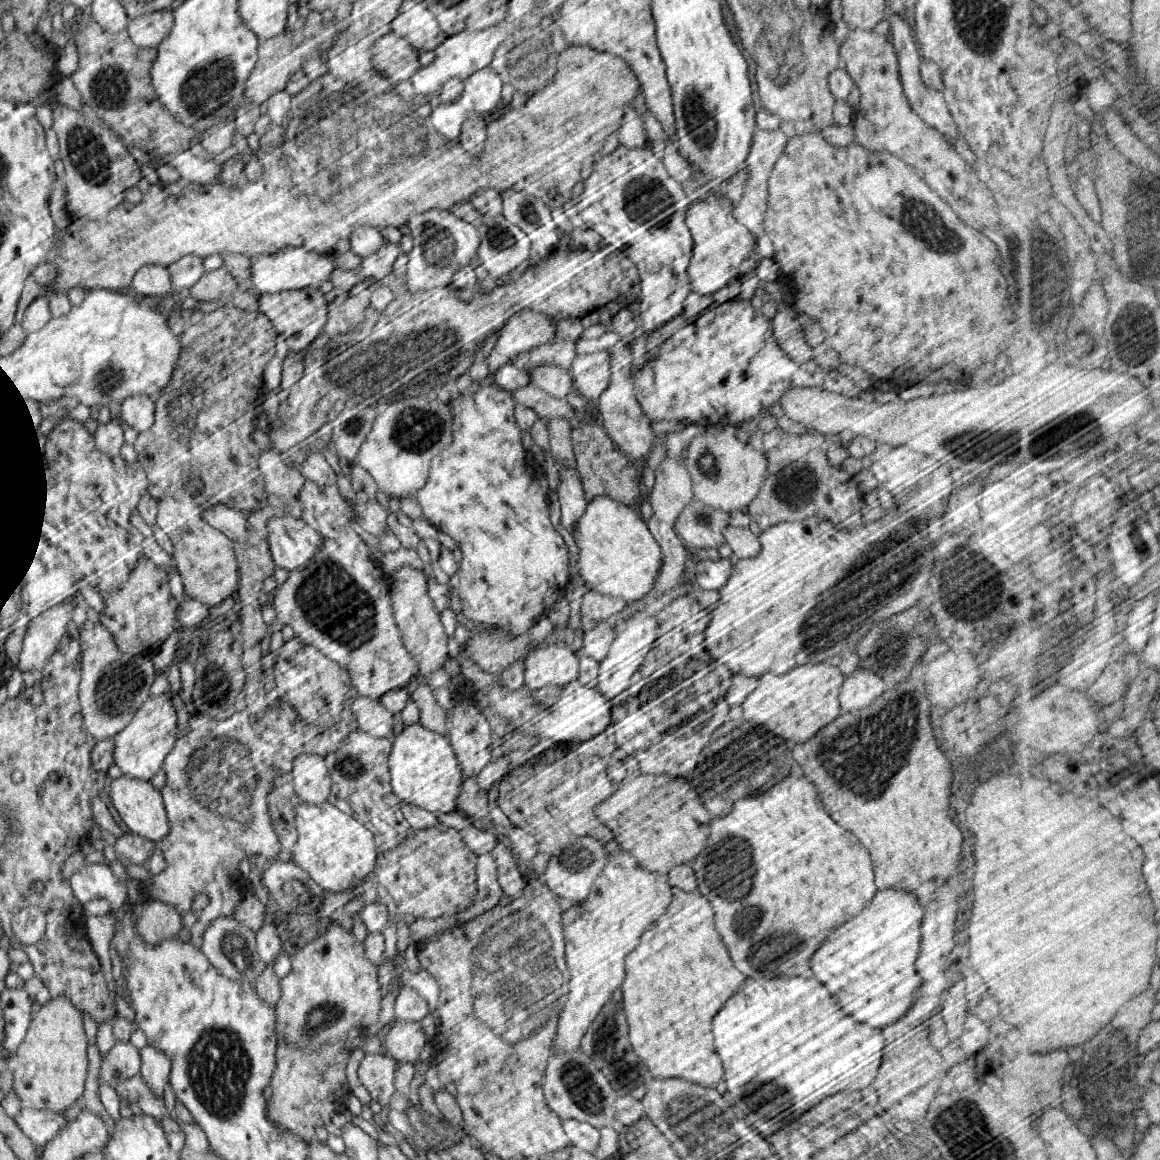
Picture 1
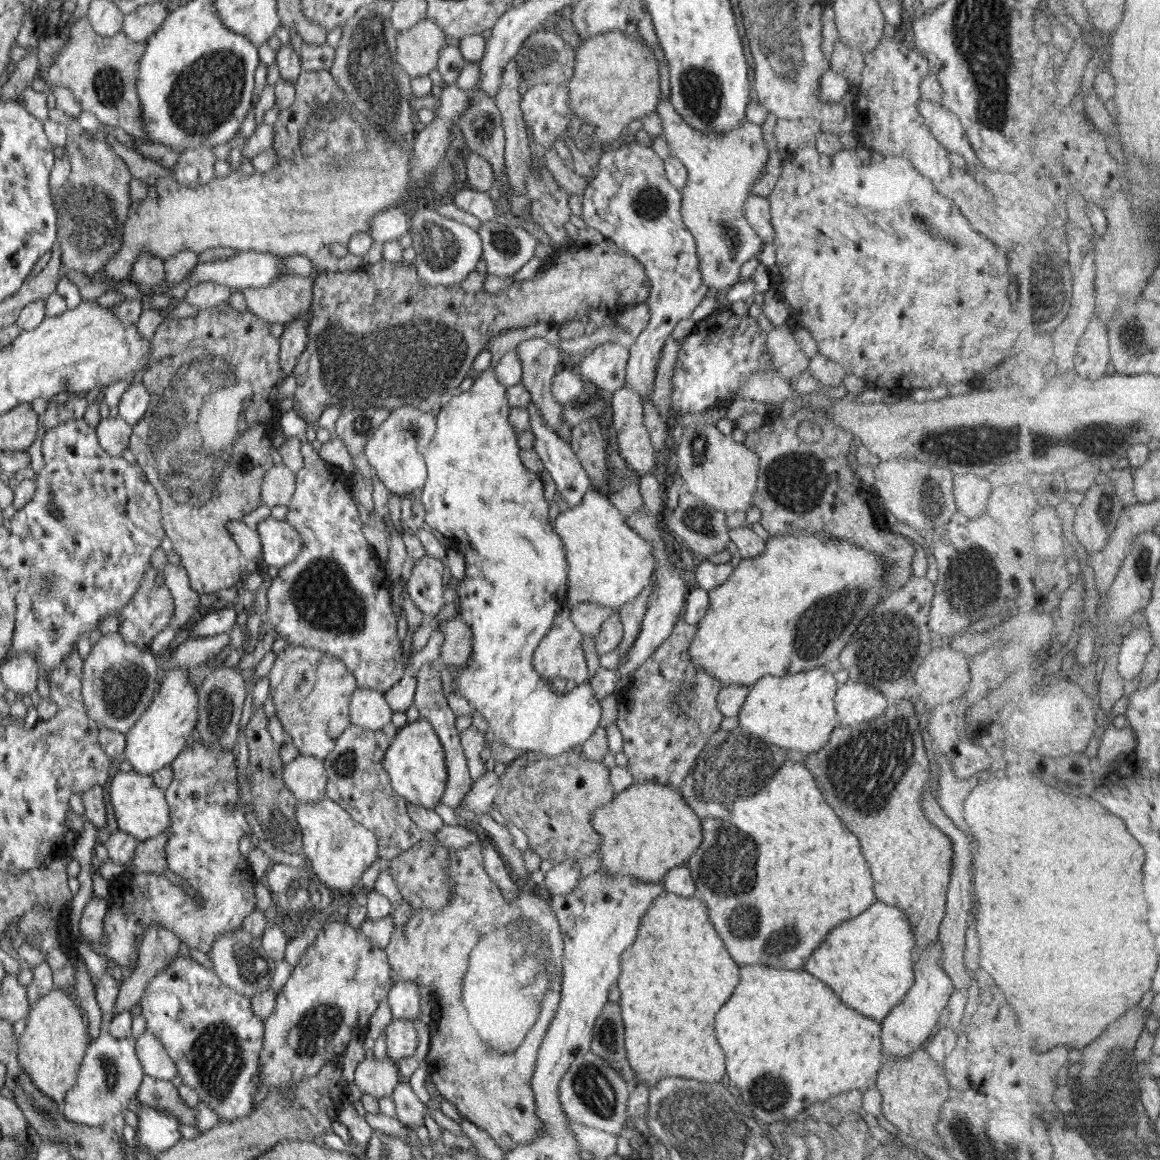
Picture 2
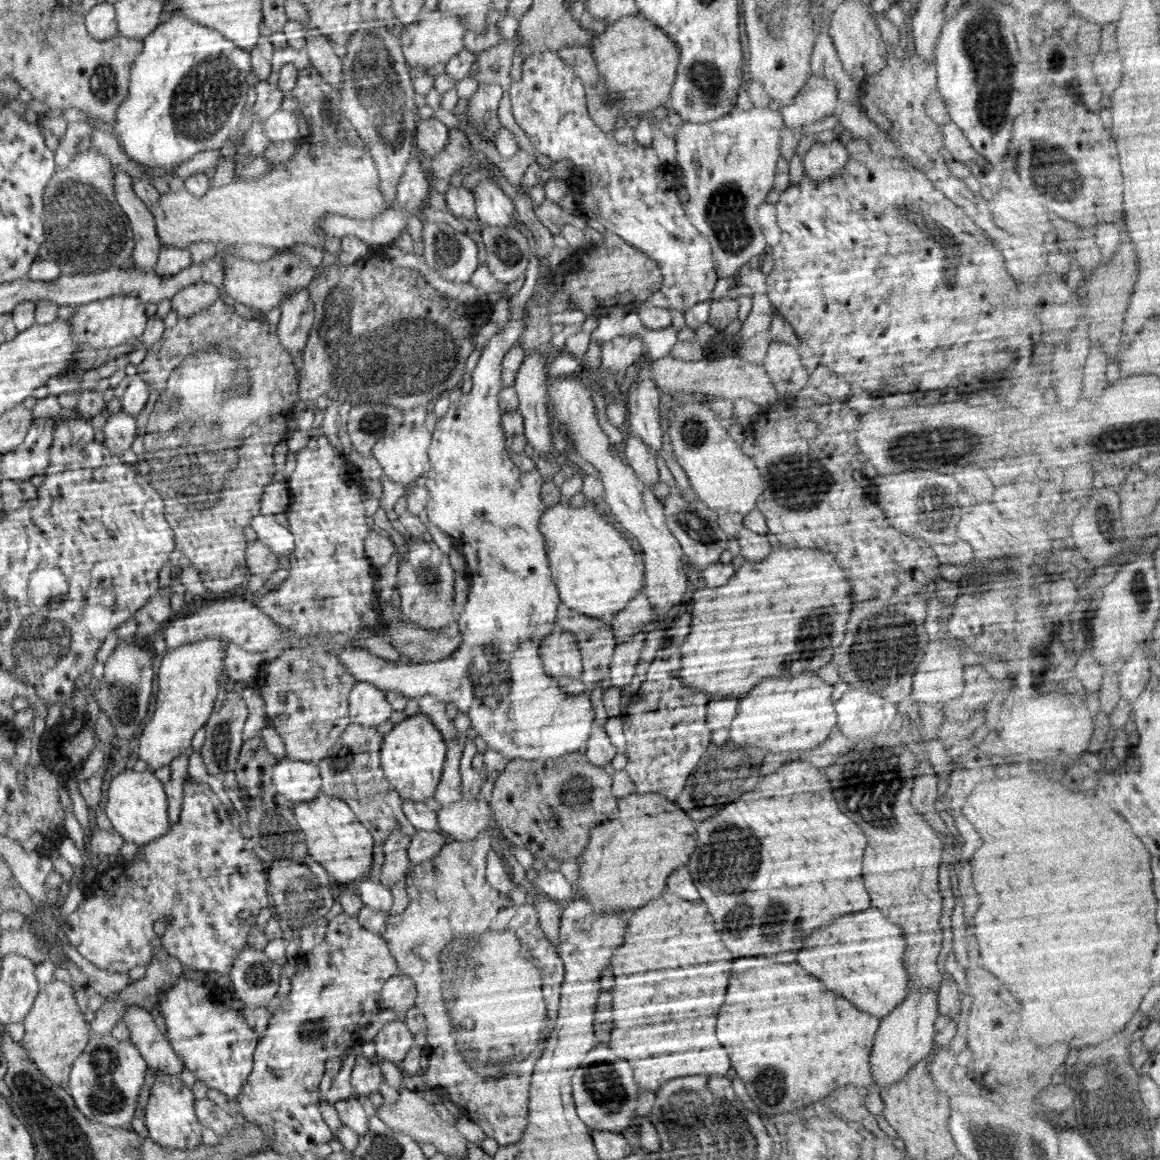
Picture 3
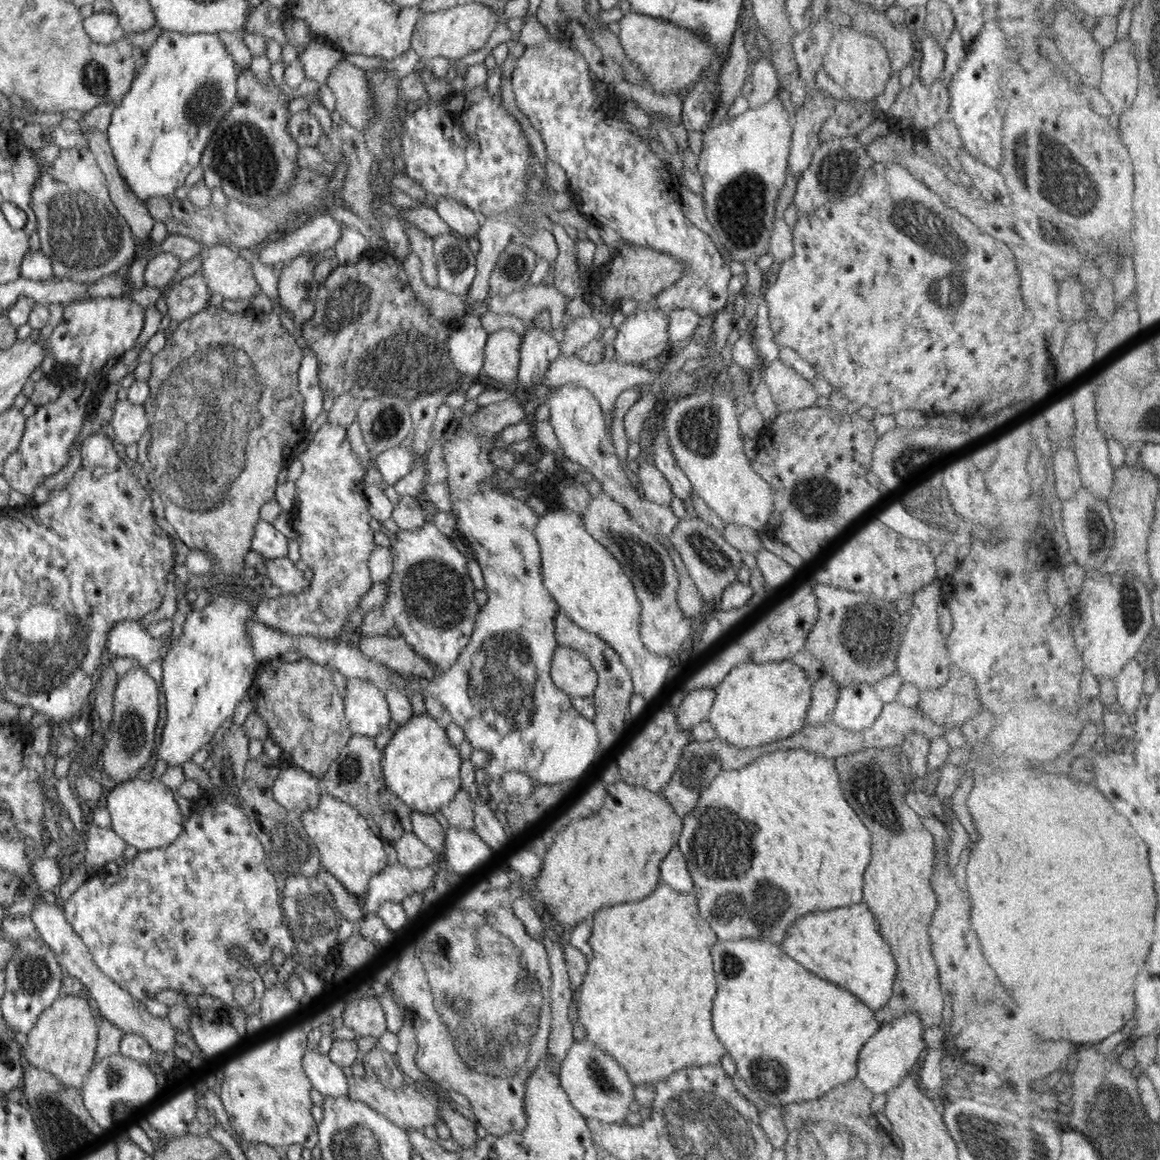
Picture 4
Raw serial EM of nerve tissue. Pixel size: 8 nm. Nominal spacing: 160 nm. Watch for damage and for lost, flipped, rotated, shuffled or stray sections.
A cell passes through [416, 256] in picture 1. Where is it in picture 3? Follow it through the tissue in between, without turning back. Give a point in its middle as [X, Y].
[451, 254]

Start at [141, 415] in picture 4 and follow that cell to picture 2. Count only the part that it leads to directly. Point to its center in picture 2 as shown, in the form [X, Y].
[114, 435]

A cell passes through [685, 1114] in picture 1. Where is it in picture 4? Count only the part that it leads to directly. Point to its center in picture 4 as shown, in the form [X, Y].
[700, 1125]

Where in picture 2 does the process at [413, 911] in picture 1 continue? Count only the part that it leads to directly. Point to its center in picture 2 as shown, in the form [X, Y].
[420, 872]

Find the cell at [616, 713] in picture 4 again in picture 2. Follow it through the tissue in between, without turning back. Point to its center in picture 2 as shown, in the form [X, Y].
[588, 617]

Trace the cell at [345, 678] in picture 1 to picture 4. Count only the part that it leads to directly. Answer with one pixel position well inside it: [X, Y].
[301, 701]

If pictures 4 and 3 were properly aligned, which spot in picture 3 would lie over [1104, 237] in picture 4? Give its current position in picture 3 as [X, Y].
[1093, 223]

